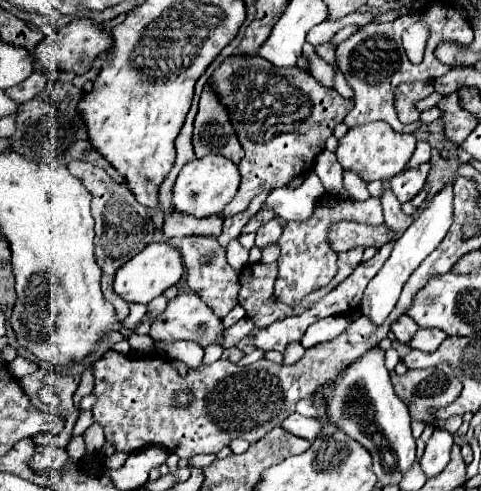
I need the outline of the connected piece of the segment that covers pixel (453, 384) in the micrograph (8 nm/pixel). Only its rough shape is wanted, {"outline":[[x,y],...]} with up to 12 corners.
{"outline":[[447,364],[391,372],[397,396],[413,420],[451,434],[461,416],[437,420],[463,390]]}

